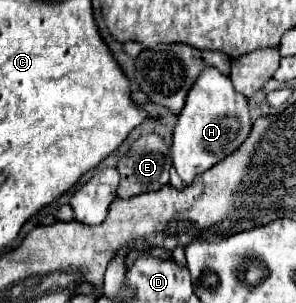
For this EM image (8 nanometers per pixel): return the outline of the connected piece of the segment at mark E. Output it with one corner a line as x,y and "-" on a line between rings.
145,134
119,158
117,168
121,174
119,198
133,198
143,192
159,190
169,184
171,158
167,156
167,144
157,134

